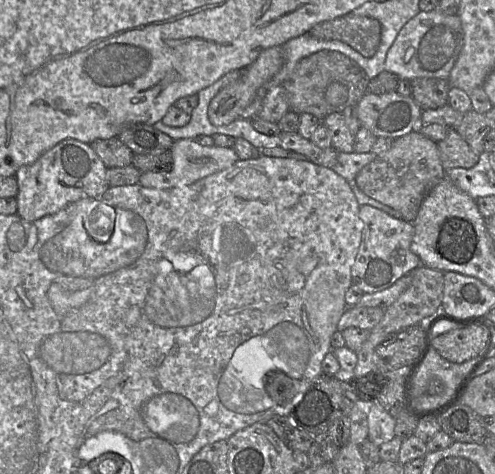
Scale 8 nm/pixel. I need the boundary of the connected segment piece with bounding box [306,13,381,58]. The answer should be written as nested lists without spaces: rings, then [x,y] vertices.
[[[348,13],[314,25],[306,34],[322,40],[338,40],[348,44],[364,57],[372,57],[381,39],[381,24],[372,17]]]

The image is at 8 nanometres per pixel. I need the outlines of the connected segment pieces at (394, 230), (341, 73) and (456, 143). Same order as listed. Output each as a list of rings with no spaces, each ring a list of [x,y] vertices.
[[[370,205],[360,206],[359,217],[363,222],[363,231],[359,250],[351,269],[351,277],[352,284],[358,286],[363,293],[376,293],[385,290],[392,286],[400,277],[421,265],[420,258],[410,249],[414,236],[413,224],[403,219],[396,219]]]
[[[331,50],[310,54],[296,64],[281,83],[285,89],[289,111],[311,114],[323,120],[332,113],[342,113],[348,106],[356,106],[367,93],[370,78],[363,68],[346,55]]]
[[[450,128],[445,139],[437,143],[439,157],[444,170],[472,168],[478,162],[477,155],[455,128]]]

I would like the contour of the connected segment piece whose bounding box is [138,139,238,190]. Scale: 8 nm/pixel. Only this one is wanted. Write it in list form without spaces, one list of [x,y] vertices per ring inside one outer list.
[[[180,139],[173,142],[170,151],[173,164],[169,171],[144,172],[141,174],[139,184],[146,188],[171,189],[189,186],[209,175],[231,167],[238,160],[238,156],[232,148],[220,146],[202,146],[194,139]]]

